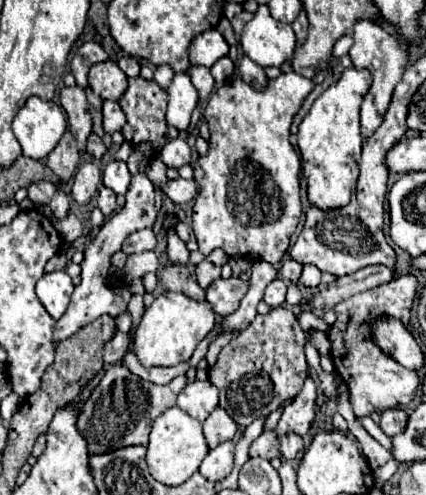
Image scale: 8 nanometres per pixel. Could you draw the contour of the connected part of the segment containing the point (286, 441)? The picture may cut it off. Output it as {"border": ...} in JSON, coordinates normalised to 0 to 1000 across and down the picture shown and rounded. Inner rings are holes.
{"border":[[[674,875],[674,879],[655,883],[655,911],[660,911],[660,923],[674,931],[692,927],[711,911],[711,903],[716,903],[711,887],[697,875]]]}

